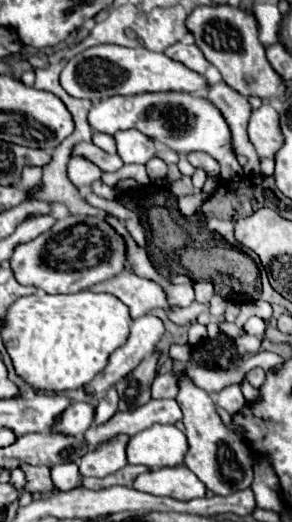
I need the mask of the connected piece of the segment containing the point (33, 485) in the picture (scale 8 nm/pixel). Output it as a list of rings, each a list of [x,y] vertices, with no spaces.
[[[32,466],[30,468],[30,484],[26,486],[30,494],[52,494],[56,492],[56,486],[52,484],[50,478],[50,468],[48,466]]]

